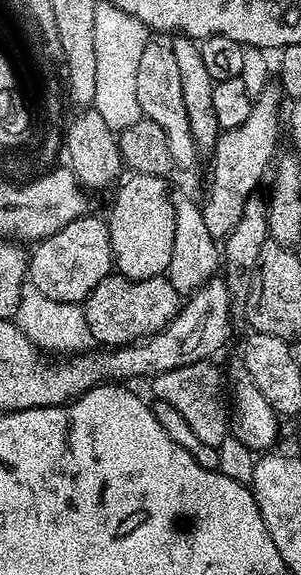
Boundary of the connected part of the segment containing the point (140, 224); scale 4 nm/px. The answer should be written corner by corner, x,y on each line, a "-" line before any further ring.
132,174
126,178
119,183
120,191
112,202
112,211
106,214
112,261
115,269
126,278
159,278
168,269
170,252
174,252
174,208
170,186
158,176

